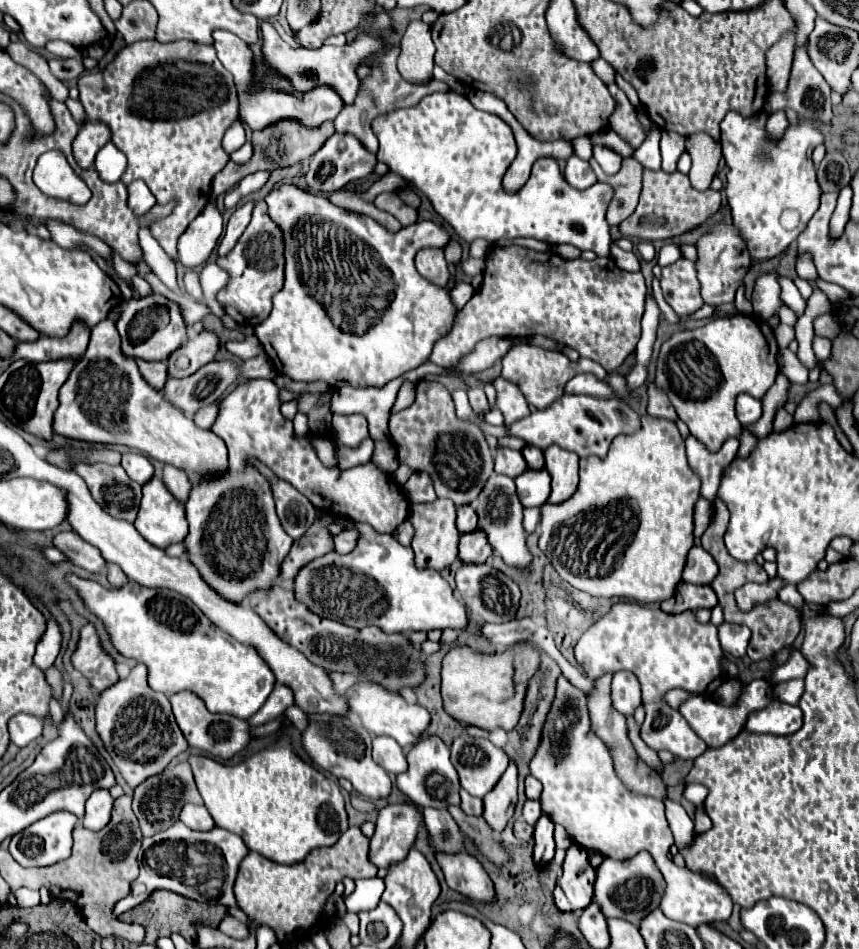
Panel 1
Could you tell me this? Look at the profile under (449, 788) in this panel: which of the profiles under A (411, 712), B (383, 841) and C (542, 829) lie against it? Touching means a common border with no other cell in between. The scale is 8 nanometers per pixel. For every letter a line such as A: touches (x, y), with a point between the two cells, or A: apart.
A: touches (416, 743)
B: touches (417, 804)
C: apart

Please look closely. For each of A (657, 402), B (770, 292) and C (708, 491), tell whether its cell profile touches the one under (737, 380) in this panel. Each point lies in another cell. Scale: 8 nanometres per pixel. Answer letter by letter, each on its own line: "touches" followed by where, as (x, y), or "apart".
A: touches (667, 396)
B: touches (759, 317)
C: touches (707, 447)

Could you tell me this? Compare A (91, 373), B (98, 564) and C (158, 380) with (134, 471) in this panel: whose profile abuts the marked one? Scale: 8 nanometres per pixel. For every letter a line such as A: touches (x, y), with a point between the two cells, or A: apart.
A: touches (141, 452)
B: apart
C: apart

